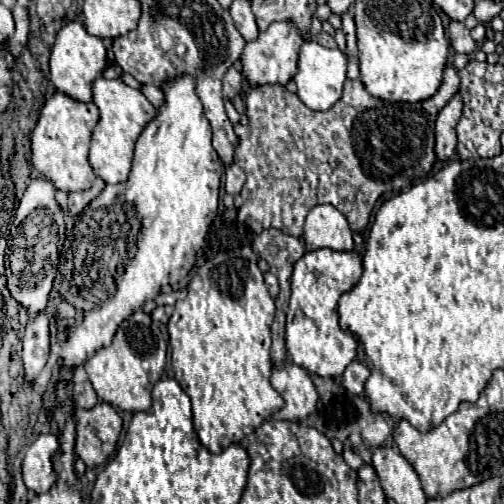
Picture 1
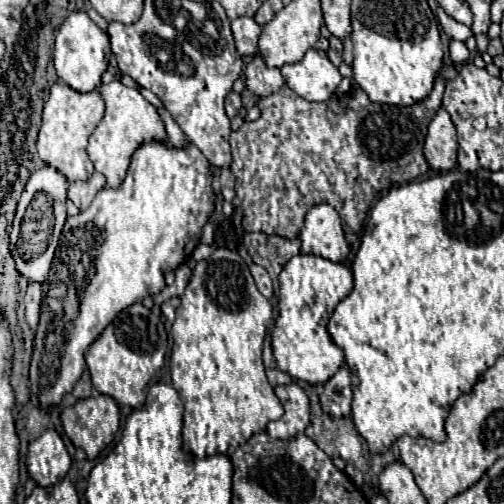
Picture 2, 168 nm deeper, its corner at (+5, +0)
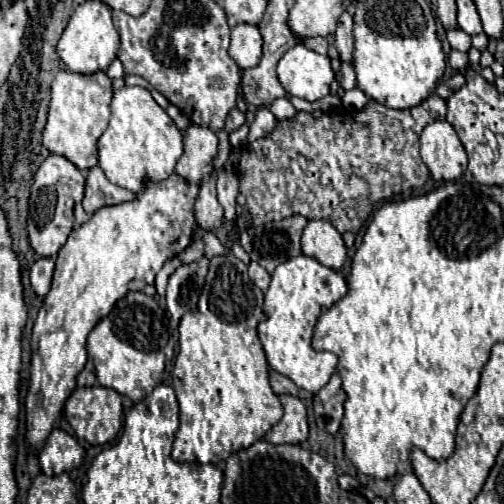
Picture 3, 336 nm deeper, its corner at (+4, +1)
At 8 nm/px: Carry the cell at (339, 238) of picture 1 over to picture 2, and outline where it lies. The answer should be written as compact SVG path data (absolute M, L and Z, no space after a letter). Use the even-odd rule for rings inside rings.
M318 204L306 214L300 240L302 254L316 254L332 262L342 262L350 250L340 226L340 216L330 204Z

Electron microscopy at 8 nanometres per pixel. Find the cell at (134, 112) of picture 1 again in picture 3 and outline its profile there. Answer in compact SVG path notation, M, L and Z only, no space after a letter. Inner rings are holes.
M123 87L113 93L111 121L99 137L99 167L107 179L119 187L141 193L145 181L159 183L167 179L179 157L183 155L183 135L173 119L157 105L151 93L143 87Z

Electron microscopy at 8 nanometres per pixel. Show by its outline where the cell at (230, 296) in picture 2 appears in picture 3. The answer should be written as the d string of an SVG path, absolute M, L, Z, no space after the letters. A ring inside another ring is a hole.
M231 251L223 257L213 257L205 279L205 287L199 297L197 309L183 315L179 325L179 353L173 369L173 389L179 401L179 429L175 433L175 443L171 457L177 463L213 463L223 465L233 451L251 447L259 441L283 415L279 397L269 385L269 365L263 345L257 337L257 323L265 319L263 315L263 293L255 287L247 275L247 265L239 261Z

